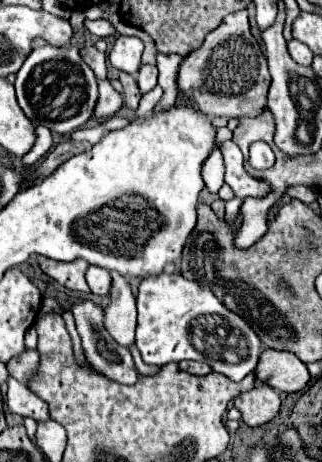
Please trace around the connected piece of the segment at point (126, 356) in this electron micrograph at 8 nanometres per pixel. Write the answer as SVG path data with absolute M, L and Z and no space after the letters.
M85 300L85 302L81 302L81 304L75 304L71 312L73 312L73 316L75 316L77 332L79 332L81 340L83 340L83 350L85 350L85 356L87 356L87 360L91 362L91 366L93 366L95 370L99 370L101 374L105 374L105 376L107 376L109 380L113 380L113 382L119 382L119 384L125 384L125 386L135 384L137 378L139 378L139 374L137 374L137 370L135 370L135 366L133 366L131 352L129 352L129 348L119 346L119 344L115 344L115 340L111 340L109 332L107 332L107 330L103 328L103 324L101 324L101 314L103 314L101 308L99 308L97 304Z

